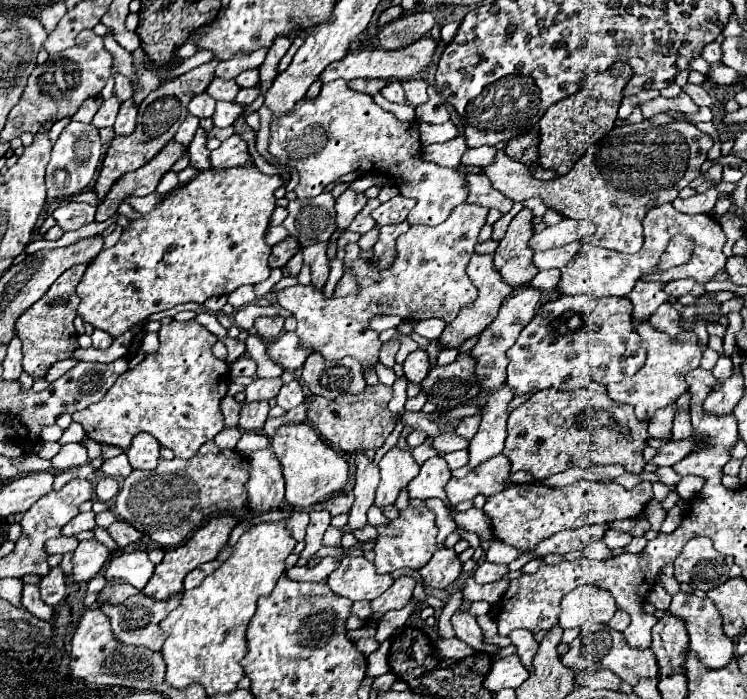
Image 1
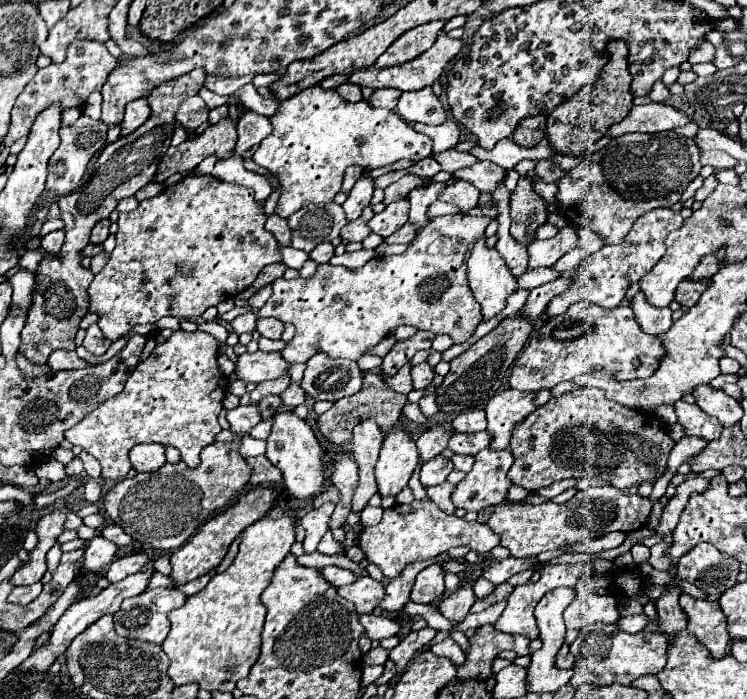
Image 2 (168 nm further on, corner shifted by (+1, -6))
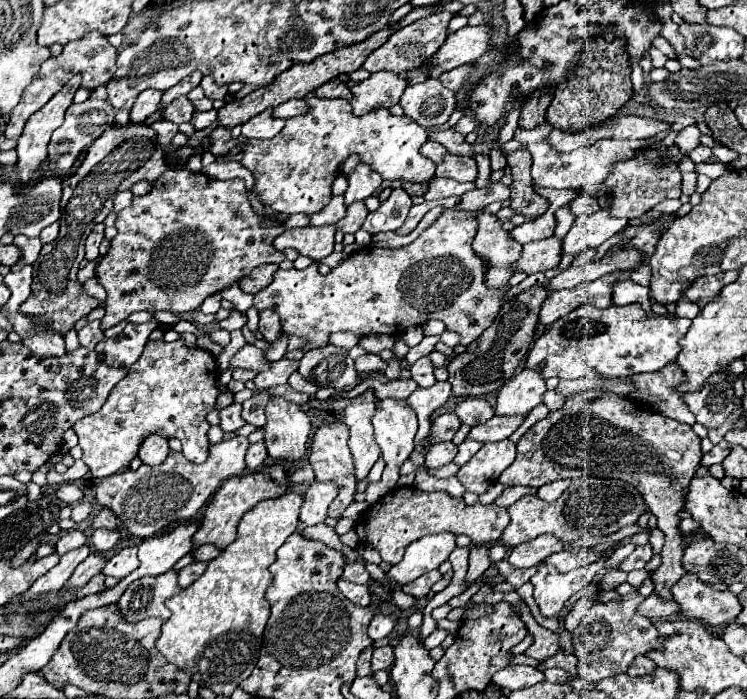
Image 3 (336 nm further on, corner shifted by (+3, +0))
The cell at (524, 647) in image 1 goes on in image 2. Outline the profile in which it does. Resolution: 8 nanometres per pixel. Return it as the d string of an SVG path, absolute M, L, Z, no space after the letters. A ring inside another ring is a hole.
M481 626L479 632L469 638L471 652L463 666L457 666L457 678L479 678L491 676L491 662L497 658L497 650L513 650L517 656L529 656L529 638L517 634L497 632L493 626Z

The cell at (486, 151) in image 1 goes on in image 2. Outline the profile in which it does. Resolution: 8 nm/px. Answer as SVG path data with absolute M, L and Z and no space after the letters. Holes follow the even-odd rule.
M445 150L441 154L433 154L433 158L441 164L441 170L447 170L451 174L479 162L475 160L475 156L471 156L471 152L459 152L459 150Z

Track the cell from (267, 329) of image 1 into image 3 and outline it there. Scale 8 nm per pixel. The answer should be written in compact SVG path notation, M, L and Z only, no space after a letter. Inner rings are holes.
M275 310L259 312L259 328L257 330L263 334L263 338L267 342L273 342L281 332L281 320L279 320L277 312Z

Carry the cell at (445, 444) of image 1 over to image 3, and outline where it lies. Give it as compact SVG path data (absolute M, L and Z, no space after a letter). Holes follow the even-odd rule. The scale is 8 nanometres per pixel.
M493 416L487 424L473 426L469 438L479 442L501 442L509 438L523 424L523 420L525 418L521 416Z

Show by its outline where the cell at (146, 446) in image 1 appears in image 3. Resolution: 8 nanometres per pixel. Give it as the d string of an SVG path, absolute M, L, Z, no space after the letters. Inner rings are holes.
M151 434L149 438L145 438L145 442L139 448L139 458L143 460L143 464L149 466L165 462L167 456L169 456L169 444L167 438L161 434Z

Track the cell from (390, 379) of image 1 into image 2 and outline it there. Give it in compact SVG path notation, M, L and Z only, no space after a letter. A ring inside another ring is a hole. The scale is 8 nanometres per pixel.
M365 354L365 356L361 356L361 360L359 360L359 368L363 370L363 372L371 372L373 368L379 368L381 366L381 358L379 356L373 356L373 354Z

